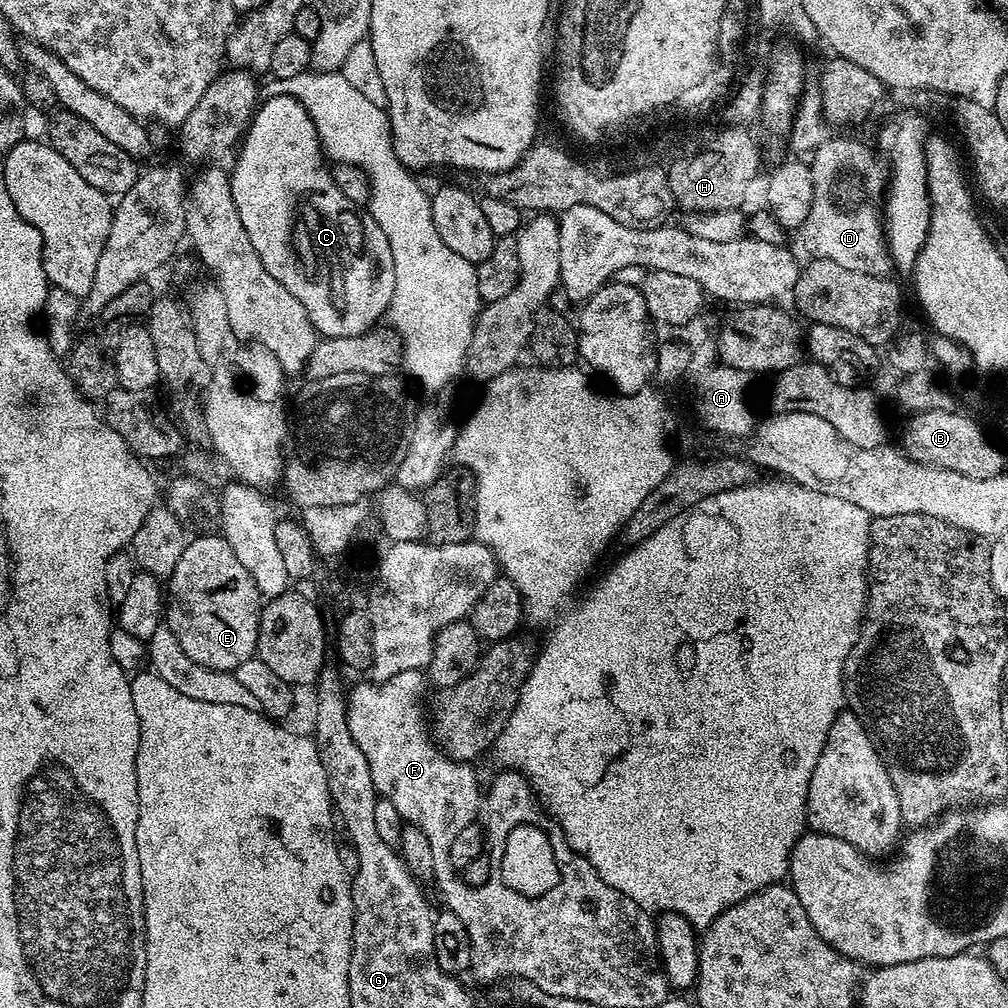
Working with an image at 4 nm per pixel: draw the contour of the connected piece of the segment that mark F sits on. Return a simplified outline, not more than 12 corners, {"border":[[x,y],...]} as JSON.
{"border":[[423,671],[356,684],[350,737],[377,797],[430,842],[440,894],[477,819],[471,763],[430,735]]}

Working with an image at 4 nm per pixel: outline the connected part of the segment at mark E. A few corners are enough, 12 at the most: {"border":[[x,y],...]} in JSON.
{"border":[[223,536],[191,539],[164,622],[194,662],[255,657],[262,597]]}

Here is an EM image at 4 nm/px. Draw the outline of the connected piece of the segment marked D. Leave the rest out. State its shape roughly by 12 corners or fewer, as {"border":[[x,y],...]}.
{"border":[[835,136],[810,156],[813,259],[889,275],[889,169]]}

